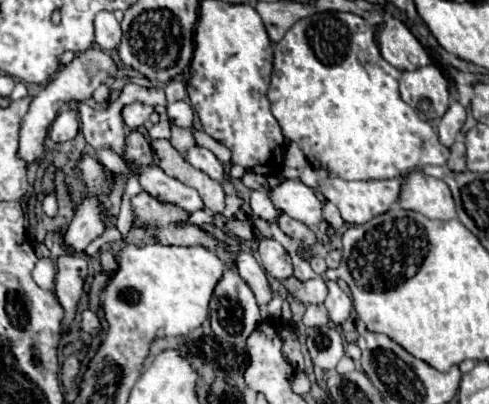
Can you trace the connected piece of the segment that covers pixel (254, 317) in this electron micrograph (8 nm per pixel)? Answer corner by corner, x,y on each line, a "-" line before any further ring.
226,270
222,280
218,282
214,296
210,300
210,322
212,322
212,330
216,334
216,338
220,340
220,344
230,344
232,348
244,348
246,346
246,338
258,328
260,324
260,312
258,312
258,304
254,298
254,292
250,290
250,286
238,276
236,270

